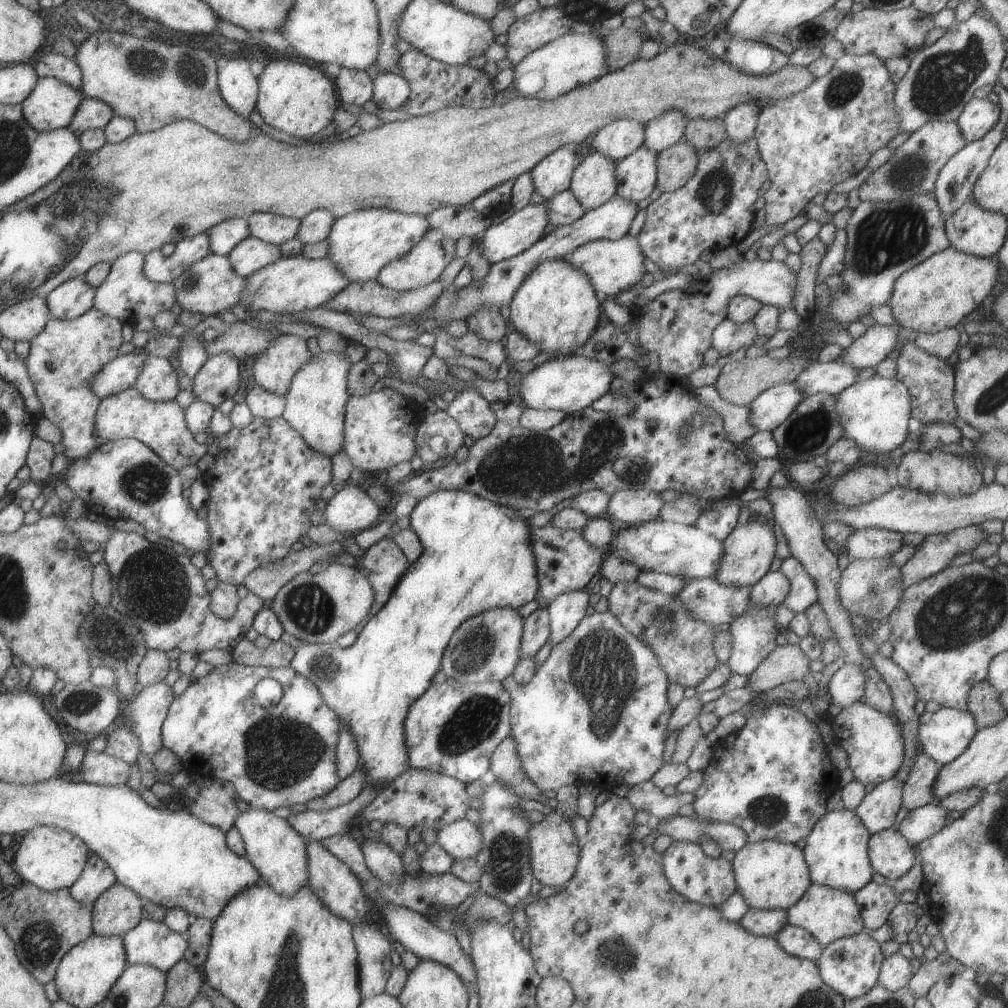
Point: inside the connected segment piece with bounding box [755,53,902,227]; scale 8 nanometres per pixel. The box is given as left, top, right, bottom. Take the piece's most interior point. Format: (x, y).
(811, 141)

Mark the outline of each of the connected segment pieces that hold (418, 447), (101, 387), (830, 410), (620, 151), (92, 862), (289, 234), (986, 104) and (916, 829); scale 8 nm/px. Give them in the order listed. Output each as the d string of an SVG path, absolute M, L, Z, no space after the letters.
M438 409L434 414L423 415L418 424L418 430L415 434L415 454L420 456L423 464L430 464L446 458L448 455L453 456L456 451L464 446L466 435L454 418L450 417L446 411Z
M135 350L133 353L116 357L104 365L100 372L94 374L90 382L90 390L102 400L134 387L146 358L148 355L143 350Z
M815 394L804 397L796 410L774 430L774 440L778 444L778 458L787 464L795 462L808 462L828 452L832 444L838 442L844 434L840 426L838 410L836 410L836 397L829 394Z
M615 120L594 134L591 148L608 156L612 162L619 163L644 145L644 130L644 124L636 120Z
M91 853L82 876L69 888L70 894L76 902L81 902L93 910L94 902L100 898L100 894L114 886L116 881L117 878L110 865L96 853Z
M254 212L245 216L250 236L267 243L282 245L298 234L300 220L296 217L285 217L273 213Z
M974 97L966 104L962 114L956 120L958 128L967 143L984 138L1000 118L1000 105L989 99Z
M939 804L915 808L906 814L897 830L910 844L916 846L946 826L949 812L950 810L942 808Z

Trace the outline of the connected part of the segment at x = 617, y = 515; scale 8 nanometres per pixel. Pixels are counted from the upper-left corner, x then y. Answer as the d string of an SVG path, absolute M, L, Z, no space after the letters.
M650 489L619 490L610 495L605 516L618 526L641 524L658 518L664 503L660 493Z

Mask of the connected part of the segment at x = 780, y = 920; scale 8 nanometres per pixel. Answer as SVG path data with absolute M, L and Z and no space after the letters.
M748 907L739 923L752 934L774 937L788 925L787 910L760 910Z

